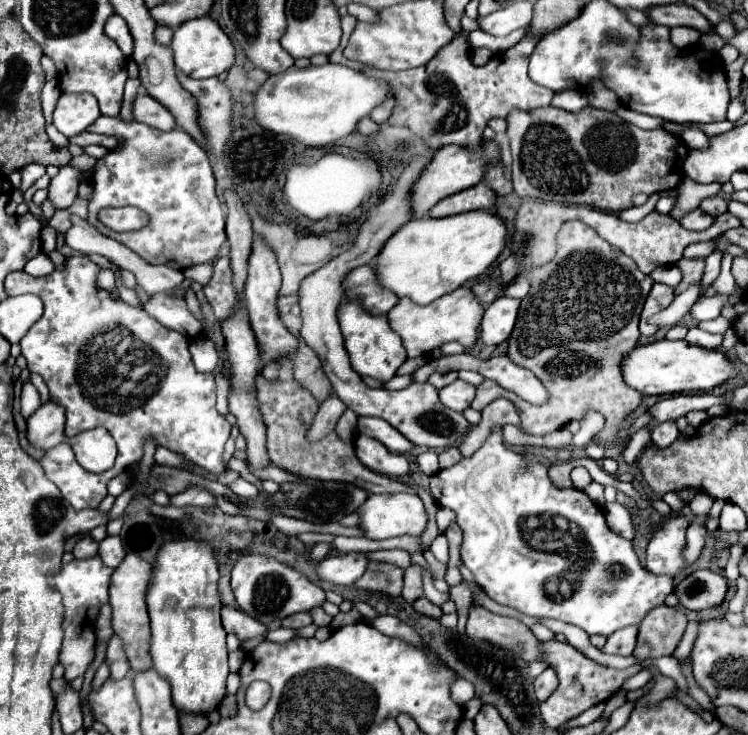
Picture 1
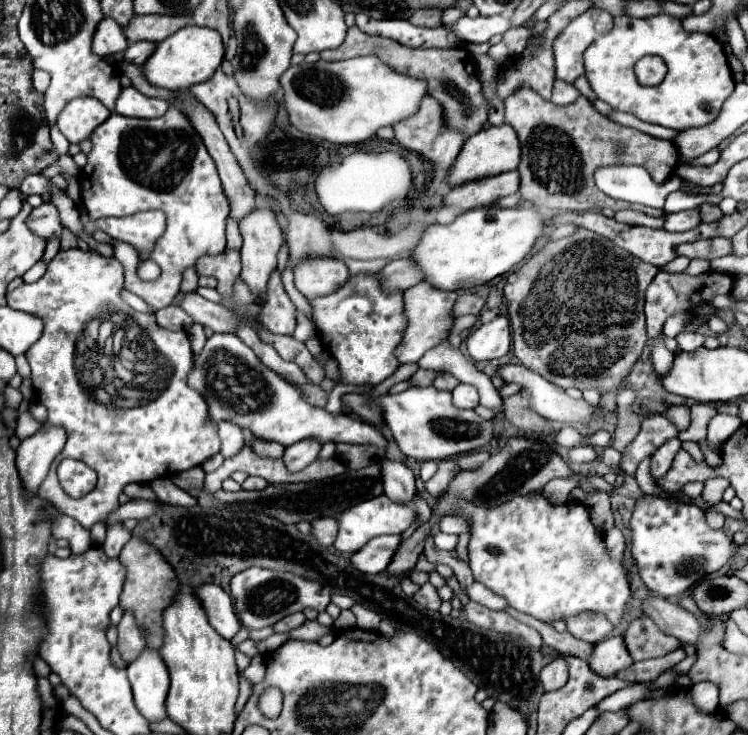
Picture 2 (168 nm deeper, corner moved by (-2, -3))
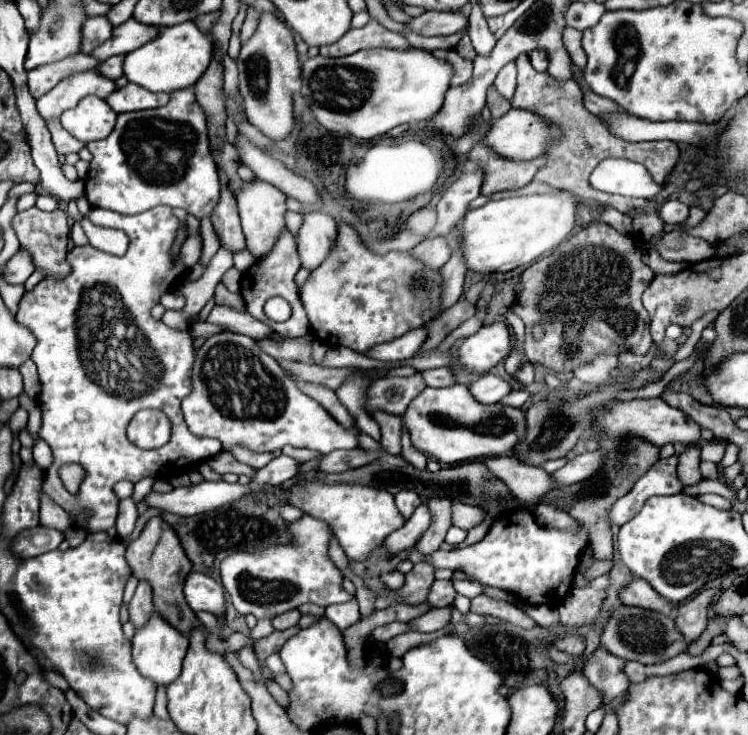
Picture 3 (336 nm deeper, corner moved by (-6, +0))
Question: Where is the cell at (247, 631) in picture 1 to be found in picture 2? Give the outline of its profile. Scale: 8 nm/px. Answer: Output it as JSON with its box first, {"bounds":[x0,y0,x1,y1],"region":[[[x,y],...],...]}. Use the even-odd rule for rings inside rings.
{"bounds":[195,584,241,640],"region":[[[201,584],[199,588],[195,588],[195,596],[199,598],[203,610],[207,612],[209,624],[223,638],[231,640],[241,628],[241,622],[235,614],[231,596],[217,584]]]}

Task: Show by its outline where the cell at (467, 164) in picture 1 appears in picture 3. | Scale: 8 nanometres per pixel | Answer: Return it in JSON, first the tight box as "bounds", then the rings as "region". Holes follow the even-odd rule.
{"bounds":[485,109,555,161],"region":[[[509,109],[499,119],[493,119],[485,143],[505,159],[531,161],[543,155],[543,147],[555,139],[555,131],[547,131],[529,111]]]}

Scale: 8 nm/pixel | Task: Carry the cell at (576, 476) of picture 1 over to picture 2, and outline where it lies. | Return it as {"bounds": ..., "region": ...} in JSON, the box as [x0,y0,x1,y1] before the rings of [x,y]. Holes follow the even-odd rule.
{"bounds":[543,478,575,504],"region":[[[561,478],[561,480],[551,480],[545,488],[543,494],[551,504],[557,504],[557,500],[567,500],[569,492],[575,488],[575,482],[571,478]]]}

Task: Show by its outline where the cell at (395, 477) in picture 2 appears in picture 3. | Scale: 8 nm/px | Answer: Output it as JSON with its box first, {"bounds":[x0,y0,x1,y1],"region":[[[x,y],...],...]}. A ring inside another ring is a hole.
{"bounds":[395,489,421,519],"region":[[[405,489],[405,491],[399,491],[395,495],[395,503],[397,503],[397,509],[401,511],[401,515],[405,519],[409,519],[411,513],[421,505],[421,499],[419,499],[419,495],[415,495],[415,491]]]}

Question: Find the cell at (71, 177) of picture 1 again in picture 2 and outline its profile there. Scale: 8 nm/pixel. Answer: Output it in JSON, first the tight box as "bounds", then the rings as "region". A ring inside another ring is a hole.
{"bounds":[27,202,63,240],"region":[[[45,202],[43,206],[35,208],[27,218],[27,226],[33,234],[39,234],[39,238],[45,238],[45,240],[61,238],[61,232],[63,232],[59,212],[51,202]]]}

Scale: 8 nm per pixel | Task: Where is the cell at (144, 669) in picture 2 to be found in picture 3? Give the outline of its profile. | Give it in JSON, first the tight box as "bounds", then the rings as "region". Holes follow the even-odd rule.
{"bounds":[131,613,189,687],"region":[[[153,613],[149,623],[143,629],[139,629],[139,633],[135,633],[131,643],[133,643],[133,663],[135,663],[137,671],[143,677],[151,679],[157,687],[167,687],[169,683],[175,681],[175,677],[179,677],[181,661],[187,653],[189,639],[183,637],[179,631],[175,631],[169,623],[163,623],[163,619],[159,619],[159,615]]]}

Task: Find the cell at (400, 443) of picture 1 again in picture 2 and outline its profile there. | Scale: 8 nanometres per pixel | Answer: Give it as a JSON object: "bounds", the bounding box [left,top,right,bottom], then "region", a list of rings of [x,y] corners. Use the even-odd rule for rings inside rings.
{"bounds":[187,334,387,448],"region":[[[213,334],[211,338],[207,338],[203,350],[195,356],[191,374],[187,376],[187,384],[203,394],[211,414],[211,424],[219,424],[223,420],[235,422],[239,428],[251,430],[255,438],[265,442],[291,446],[295,442],[313,438],[321,444],[347,442],[387,448],[387,442],[381,436],[379,428],[353,416],[329,414],[325,408],[317,408],[305,402],[293,384],[287,384],[287,380],[283,380],[277,372],[263,366],[255,352],[235,334]]]}

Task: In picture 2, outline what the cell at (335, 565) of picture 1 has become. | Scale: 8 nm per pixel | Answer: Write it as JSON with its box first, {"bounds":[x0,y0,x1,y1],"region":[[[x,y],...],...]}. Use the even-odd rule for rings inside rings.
{"bounds":[351,534,401,574],"region":[[[401,534],[377,536],[377,538],[369,540],[359,552],[355,552],[351,562],[357,570],[361,570],[365,574],[379,574],[389,566],[399,544],[401,544]]]}

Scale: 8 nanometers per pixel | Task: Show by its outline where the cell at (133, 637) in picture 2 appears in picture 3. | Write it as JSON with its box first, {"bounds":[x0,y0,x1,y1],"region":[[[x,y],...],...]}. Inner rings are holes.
{"bounds":[129,583,153,631],"region":[[[139,583],[137,591],[129,603],[129,621],[135,625],[135,631],[145,627],[145,623],[151,619],[153,603],[151,603],[151,587],[149,583]]]}

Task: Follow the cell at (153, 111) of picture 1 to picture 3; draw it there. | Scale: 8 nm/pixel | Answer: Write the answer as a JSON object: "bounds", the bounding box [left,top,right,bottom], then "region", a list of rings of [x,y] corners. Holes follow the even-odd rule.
{"bounds":[107,83,169,113],"region":[[[127,83],[125,87],[113,91],[107,97],[107,103],[115,109],[115,113],[155,109],[155,107],[167,105],[167,101],[169,101],[169,93],[151,93],[145,87],[139,87],[135,83]]]}

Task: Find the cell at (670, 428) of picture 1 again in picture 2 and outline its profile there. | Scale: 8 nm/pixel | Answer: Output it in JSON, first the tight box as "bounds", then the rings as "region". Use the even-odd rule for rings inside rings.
{"bounds":[651,438,681,482],"region":[[[673,438],[669,442],[665,442],[653,456],[651,456],[651,478],[657,482],[669,468],[671,468],[671,462],[675,458],[675,454],[679,452],[681,448],[681,440],[679,438]]]}

